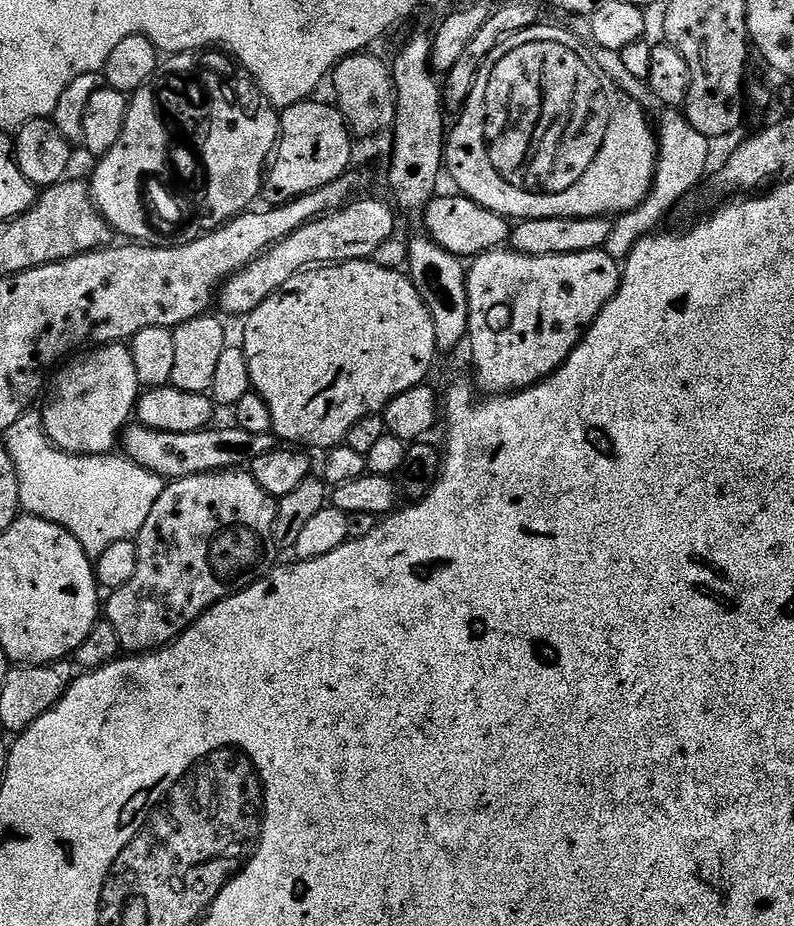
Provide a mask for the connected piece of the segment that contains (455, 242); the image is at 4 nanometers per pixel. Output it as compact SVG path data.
M455 194L432 201L422 213L423 231L431 236L442 250L461 258L475 258L483 252L494 252L503 249L510 240L510 221L506 216L486 210L469 196Z

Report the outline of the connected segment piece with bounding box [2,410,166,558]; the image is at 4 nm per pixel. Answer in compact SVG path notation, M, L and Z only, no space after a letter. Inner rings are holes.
M36 410L25 411L3 433L2 444L16 467L21 509L62 526L93 558L100 556L106 546L138 535L166 483L165 477L138 466L123 454L73 456L64 452L44 433L43 415Z

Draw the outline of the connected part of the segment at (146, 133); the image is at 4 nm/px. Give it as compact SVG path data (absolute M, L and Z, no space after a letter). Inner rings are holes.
M181 53L167 57L165 59L167 61L165 63L163 61L157 67L157 76L151 85L151 88L153 87L150 94L151 102L138 103L134 100L129 103L121 136L99 157L99 159L101 158L100 165L97 166L92 180L90 179L92 201L96 203L96 208L113 233L120 235L121 232L122 235L128 236L124 238L151 247L176 248L184 244L191 244L193 241L216 231L228 223L233 216L239 216L255 205L252 203L255 202L256 195L260 192L260 183L264 180L264 167L267 166L268 159L270 159L269 164L273 159L272 151L276 148L276 140L278 144L281 139L280 117L277 109L264 99L264 93L256 87L247 75L233 76L233 68L235 70L236 66L227 55L214 53Z

